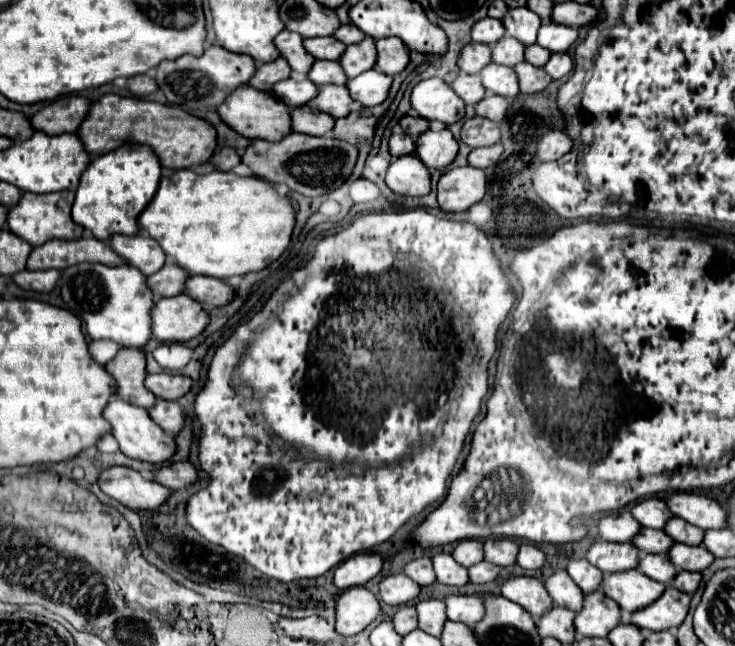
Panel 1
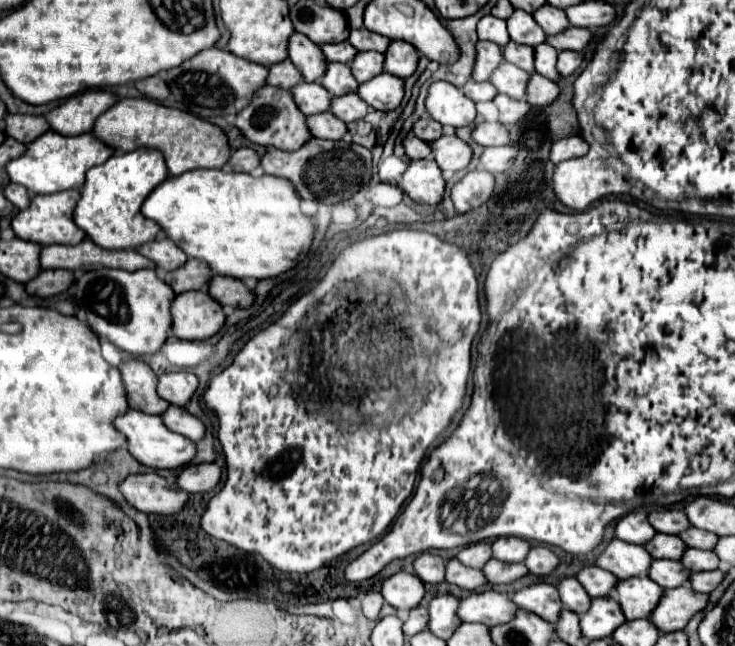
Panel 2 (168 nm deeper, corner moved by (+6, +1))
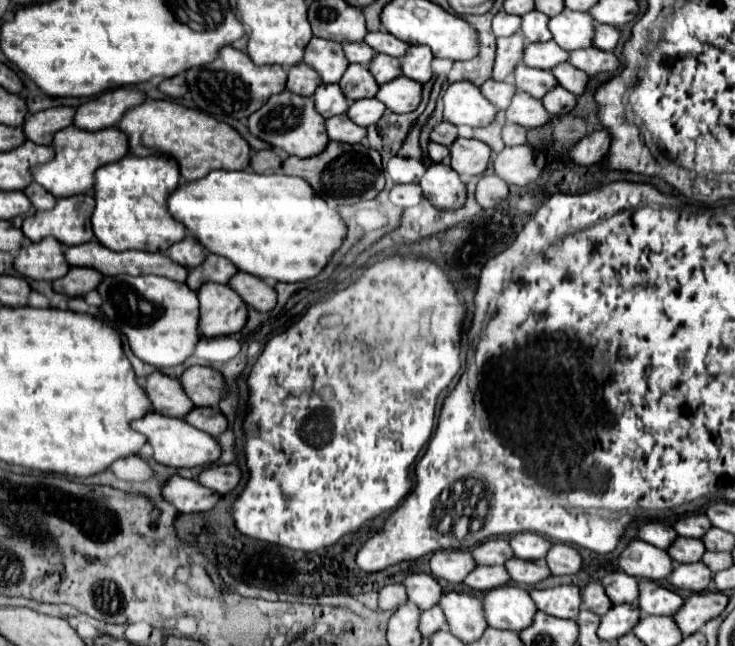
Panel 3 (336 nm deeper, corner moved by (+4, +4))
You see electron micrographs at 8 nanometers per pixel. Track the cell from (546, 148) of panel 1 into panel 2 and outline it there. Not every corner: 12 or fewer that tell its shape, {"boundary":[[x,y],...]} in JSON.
{"boundary":[[578,135],[558,139],[550,161],[556,163],[582,157],[588,143]]}

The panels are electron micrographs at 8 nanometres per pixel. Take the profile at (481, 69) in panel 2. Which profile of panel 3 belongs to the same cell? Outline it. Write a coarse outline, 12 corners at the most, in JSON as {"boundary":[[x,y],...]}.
{"boundary":[[498,38],[494,78],[508,80],[522,62],[526,38]]}

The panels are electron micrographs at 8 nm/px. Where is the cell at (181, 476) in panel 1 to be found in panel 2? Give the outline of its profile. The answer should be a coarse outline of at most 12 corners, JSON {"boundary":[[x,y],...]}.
{"boundary":[[216,463],[188,465],[174,483],[188,493],[206,493],[220,481]]}

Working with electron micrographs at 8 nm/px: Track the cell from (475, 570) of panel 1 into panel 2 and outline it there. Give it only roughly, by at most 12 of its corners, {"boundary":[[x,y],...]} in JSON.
{"boundary":[[490,559],[482,573],[490,585],[526,575],[524,563]]}

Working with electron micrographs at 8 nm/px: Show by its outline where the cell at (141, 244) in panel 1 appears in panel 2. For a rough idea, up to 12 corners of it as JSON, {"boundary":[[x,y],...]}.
{"boundary":[[166,237],[136,247],[162,271],[178,269],[186,255]]}

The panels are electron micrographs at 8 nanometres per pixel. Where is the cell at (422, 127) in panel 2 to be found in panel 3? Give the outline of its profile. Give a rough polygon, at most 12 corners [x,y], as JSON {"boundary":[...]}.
{"boundary":[[440,122],[430,138],[450,146],[458,138],[458,128]]}

